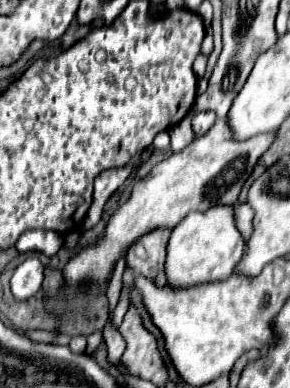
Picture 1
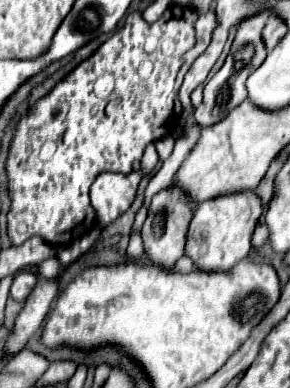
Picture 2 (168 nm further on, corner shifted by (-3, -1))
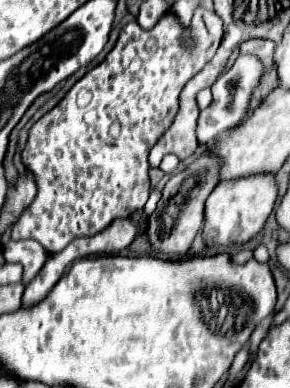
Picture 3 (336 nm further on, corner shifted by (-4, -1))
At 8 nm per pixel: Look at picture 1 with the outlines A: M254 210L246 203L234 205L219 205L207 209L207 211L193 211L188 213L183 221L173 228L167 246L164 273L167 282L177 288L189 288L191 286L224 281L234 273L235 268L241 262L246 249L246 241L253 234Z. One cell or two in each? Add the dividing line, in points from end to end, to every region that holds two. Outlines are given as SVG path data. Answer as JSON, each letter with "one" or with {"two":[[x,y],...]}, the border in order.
{"A":{"two":[[234,206],[235,224],[245,241]]}}

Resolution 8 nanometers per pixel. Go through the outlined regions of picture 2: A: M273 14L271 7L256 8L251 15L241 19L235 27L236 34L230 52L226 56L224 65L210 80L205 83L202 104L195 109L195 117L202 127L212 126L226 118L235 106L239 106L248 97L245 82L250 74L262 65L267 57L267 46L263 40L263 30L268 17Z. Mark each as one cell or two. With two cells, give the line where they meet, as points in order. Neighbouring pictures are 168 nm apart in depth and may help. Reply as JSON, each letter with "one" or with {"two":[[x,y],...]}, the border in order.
{"A":"one"}

